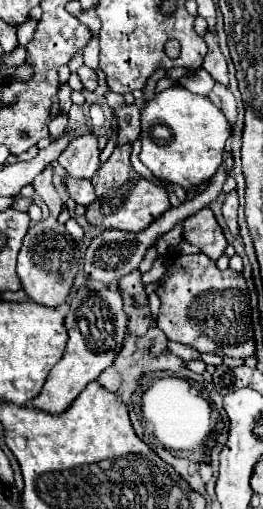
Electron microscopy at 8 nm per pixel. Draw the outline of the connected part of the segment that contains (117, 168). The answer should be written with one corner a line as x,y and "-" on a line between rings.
116,145
114,153
106,163
100,165
100,171
92,177
92,185
96,189
96,201
86,207
86,221
94,227
102,229
122,229
122,231
142,231
146,229
158,215
162,215
168,207
168,193
164,187
156,187
154,183
140,177
130,165
130,149
132,145

